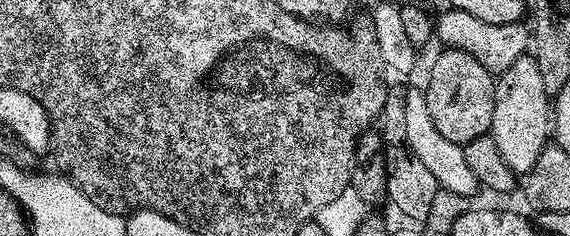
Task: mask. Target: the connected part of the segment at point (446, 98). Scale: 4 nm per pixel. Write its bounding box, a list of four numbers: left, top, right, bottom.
[425,48,496,144]

